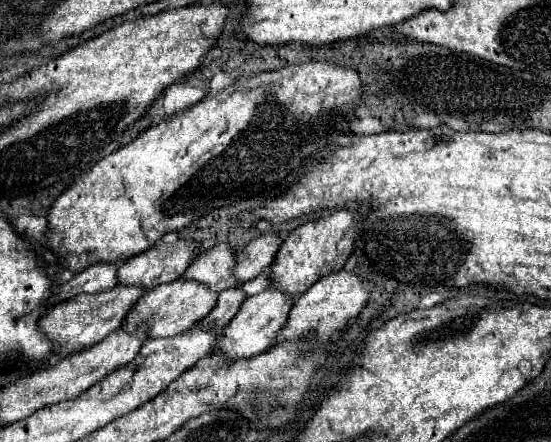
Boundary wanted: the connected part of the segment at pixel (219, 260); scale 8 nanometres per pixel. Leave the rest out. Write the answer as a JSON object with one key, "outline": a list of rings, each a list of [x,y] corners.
{"outline":[[[215,245],[213,249],[201,253],[197,257],[197,263],[189,267],[189,271],[183,275],[185,279],[201,279],[201,283],[209,283],[213,291],[221,293],[225,287],[237,287],[237,279],[233,275],[233,269],[237,265],[237,253],[227,245]]]}

